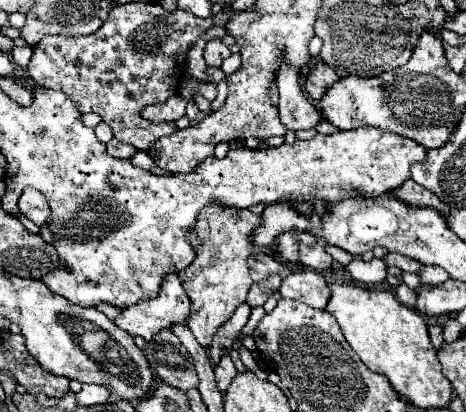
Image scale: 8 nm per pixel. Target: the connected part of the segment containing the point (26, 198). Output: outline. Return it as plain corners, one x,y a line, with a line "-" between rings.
26,188
18,200
18,208
20,212
32,220
36,226
44,226
50,218
50,206
44,198
44,194
40,194
34,188

